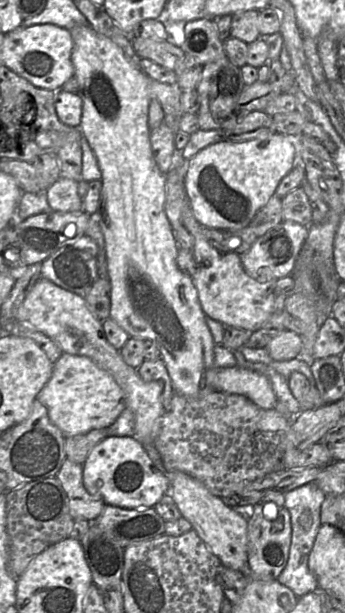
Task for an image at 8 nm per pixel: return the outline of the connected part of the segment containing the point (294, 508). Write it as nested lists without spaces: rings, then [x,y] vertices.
[[[315,482],[301,485],[285,492],[284,495],[284,507],[290,513],[292,532],[288,560],[277,580],[290,588],[297,597],[301,597],[307,593],[315,592],[319,587],[315,575],[309,569],[308,560],[315,538],[322,525],[320,512],[326,495]]]

